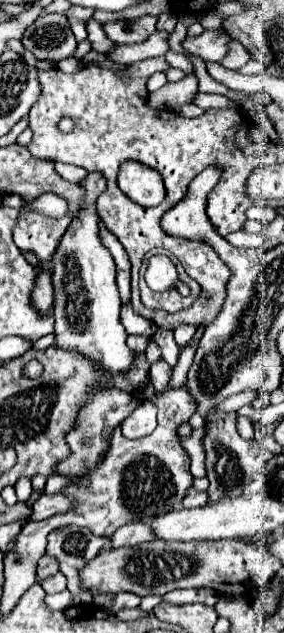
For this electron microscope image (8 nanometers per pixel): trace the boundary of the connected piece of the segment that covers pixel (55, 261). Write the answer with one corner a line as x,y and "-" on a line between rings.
100,172
88,174
82,182
86,188
84,212
72,222
52,258
54,284
54,314
56,314
56,344
72,348
84,356
98,360
110,372
128,370
132,364
132,350
126,346
126,330
120,324
120,294
116,286
116,266
110,252
98,240
96,198
106,190
106,180

